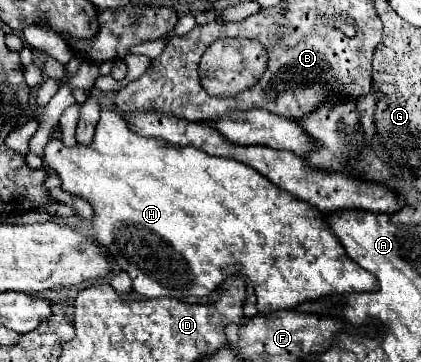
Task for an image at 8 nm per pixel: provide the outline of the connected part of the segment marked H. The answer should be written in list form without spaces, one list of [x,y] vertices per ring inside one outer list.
[[[109,109],[109,111],[101,111],[101,119],[99,123],[95,125],[95,137],[91,139],[89,145],[81,145],[81,143],[75,143],[73,147],[65,147],[63,141],[59,137],[53,137],[49,139],[49,143],[45,145],[43,149],[43,155],[41,155],[43,163],[47,167],[51,167],[51,171],[55,171],[61,179],[61,189],[71,193],[71,195],[77,195],[81,199],[85,199],[91,207],[93,207],[93,219],[91,219],[91,231],[93,231],[93,237],[95,241],[105,249],[109,251],[109,259],[113,263],[117,263],[119,269],[127,271],[129,277],[133,279],[133,289],[145,297],[177,297],[177,299],[183,299],[183,297],[207,297],[211,291],[217,289],[219,281],[221,281],[221,273],[225,267],[237,263],[239,265],[239,271],[251,279],[253,283],[253,289],[255,289],[255,295],[257,295],[257,309],[259,313],[271,313],[271,311],[277,311],[277,309],[291,309],[295,307],[297,303],[301,301],[309,301],[309,299],[319,299],[323,295],[331,295],[331,293],[353,293],[353,291],[375,291],[377,289],[377,279],[361,269],[343,249],[343,245],[339,243],[339,239],[331,233],[331,229],[327,229],[325,221],[323,221],[323,215],[313,209],[311,205],[279,191],[273,183],[269,183],[267,179],[263,179],[263,175],[259,175],[255,169],[243,165],[243,163],[235,163],[233,159],[215,159],[195,147],[177,147],[177,145],[171,145],[163,139],[147,139],[147,137],[141,137],[137,135],[129,123],[121,117],[121,113],[117,113],[115,109]]]

